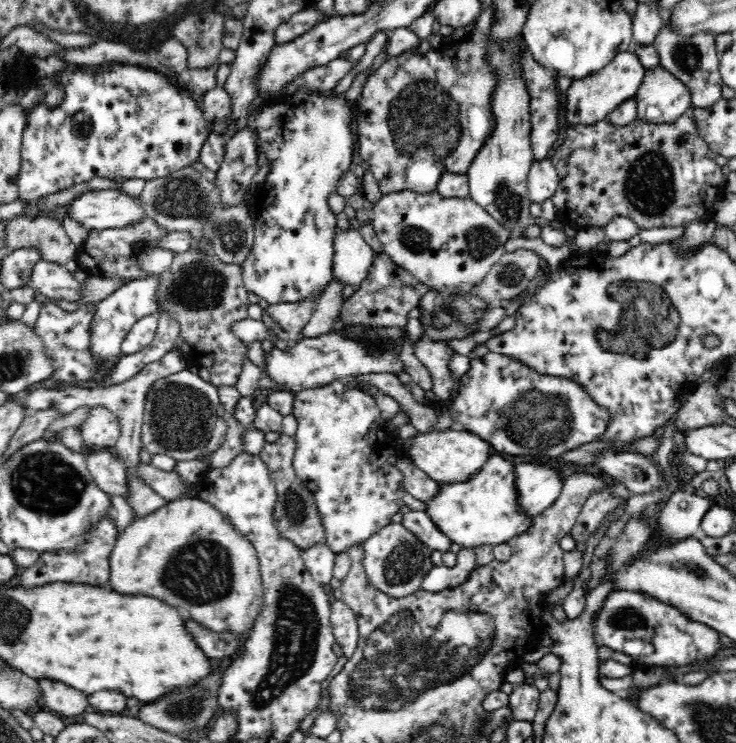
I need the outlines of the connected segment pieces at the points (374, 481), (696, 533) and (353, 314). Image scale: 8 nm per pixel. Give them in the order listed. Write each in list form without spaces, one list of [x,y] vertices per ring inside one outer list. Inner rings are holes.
[[[337,381],[329,386],[309,388],[295,394],[293,415],[298,421],[294,434],[294,458],[292,469],[304,486],[314,495],[324,527],[323,543],[335,553],[350,552],[354,546],[364,544],[383,527],[393,524],[392,517],[406,506],[406,483],[403,471],[396,464],[382,460],[382,454],[390,446],[392,436],[385,430],[380,408],[370,396],[356,390],[346,390],[345,382]]]
[[[674,487],[666,492],[668,499],[660,512],[659,534],[663,536],[660,541],[677,541],[688,536],[701,539],[703,514],[716,502],[688,489]]]
[[[385,252],[376,254],[374,266],[368,276],[358,285],[357,291],[344,302],[340,319],[344,324],[362,323],[377,327],[403,328],[406,325],[406,315],[413,313],[430,287],[420,282],[410,271],[398,266]]]

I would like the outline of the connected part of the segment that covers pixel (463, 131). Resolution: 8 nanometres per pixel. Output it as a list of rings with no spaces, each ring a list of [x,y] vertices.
[[[490,6],[485,12],[478,16],[477,27],[475,32],[466,40],[460,43],[444,44],[438,49],[432,49],[426,54],[419,52],[416,46],[410,50],[404,50],[398,56],[392,56],[380,65],[367,79],[358,100],[355,101],[355,124],[358,128],[355,134],[355,142],[357,143],[356,156],[358,161],[367,160],[370,164],[369,169],[372,172],[374,181],[383,195],[388,193],[399,192],[402,190],[412,190],[418,193],[428,193],[435,191],[442,174],[446,171],[465,173],[470,164],[474,160],[478,149],[484,144],[484,141],[490,136],[491,130],[494,128],[493,114],[489,107],[489,94],[493,91],[495,85],[495,76],[489,69],[489,66],[483,60],[486,57],[486,34],[488,34],[489,24],[495,8]]]

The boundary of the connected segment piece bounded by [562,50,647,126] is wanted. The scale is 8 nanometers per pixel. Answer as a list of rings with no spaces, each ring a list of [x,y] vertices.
[[[634,52],[619,53],[610,64],[602,70],[586,76],[586,78],[573,80],[570,86],[562,93],[562,122],[565,126],[588,126],[603,121],[607,116],[621,105],[622,102],[633,97],[641,85],[646,72]]]

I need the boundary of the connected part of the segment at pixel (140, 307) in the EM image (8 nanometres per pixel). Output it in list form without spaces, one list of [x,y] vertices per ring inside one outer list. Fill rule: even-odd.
[[[160,273],[146,274],[140,279],[124,283],[112,294],[97,303],[96,314],[92,320],[92,353],[96,359],[110,359],[121,352],[121,344],[132,326],[140,318],[158,315],[158,288],[160,288]]]

